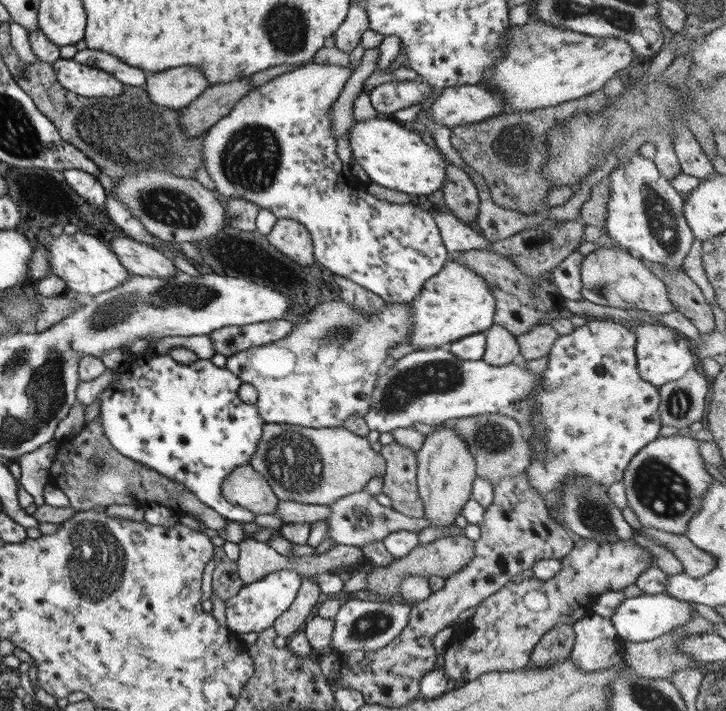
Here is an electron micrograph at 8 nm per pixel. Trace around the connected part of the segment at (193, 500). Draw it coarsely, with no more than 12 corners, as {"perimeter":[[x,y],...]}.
{"perimeter":[[100,419],[57,443],[50,484],[77,511],[157,502],[228,522],[184,485],[120,454]]}

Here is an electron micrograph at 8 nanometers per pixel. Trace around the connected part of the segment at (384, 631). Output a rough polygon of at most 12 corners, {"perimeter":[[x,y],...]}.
{"perimeter":[[354,598],[334,617],[336,652],[378,650],[411,605]]}

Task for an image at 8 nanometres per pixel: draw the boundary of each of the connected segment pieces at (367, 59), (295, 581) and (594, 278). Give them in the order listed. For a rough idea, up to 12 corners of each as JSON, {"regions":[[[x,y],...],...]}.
{"regions":[[[379,46],[360,64],[332,103],[331,133],[339,139],[355,120],[353,104],[365,80],[379,69]],[[286,569],[225,600],[233,633],[259,633],[294,602],[302,581]],[[626,249],[581,264],[584,299],[673,310],[665,282]]]}

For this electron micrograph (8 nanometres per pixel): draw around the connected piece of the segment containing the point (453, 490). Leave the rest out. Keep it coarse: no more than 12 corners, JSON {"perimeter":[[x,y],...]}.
{"perimeter":[[454,421],[416,452],[430,526],[455,524],[476,463]]}

